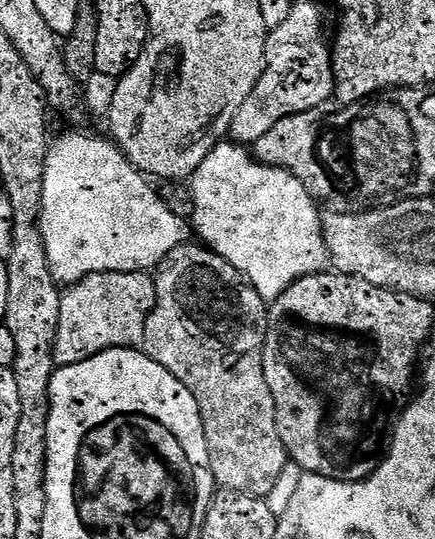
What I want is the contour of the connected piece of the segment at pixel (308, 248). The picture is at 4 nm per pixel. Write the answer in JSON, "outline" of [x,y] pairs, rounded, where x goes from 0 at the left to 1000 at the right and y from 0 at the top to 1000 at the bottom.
{"outline":[[[513,262],[492,271],[478,291],[469,291],[432,345],[446,367],[441,416],[455,427],[453,442],[499,473],[524,482],[554,510],[566,512],[566,523],[584,531],[602,555],[639,555],[644,544],[653,544],[653,536],[662,536],[683,518],[733,508],[747,497],[740,494],[752,494],[740,399],[724,371],[715,369],[699,343],[671,328],[671,321],[595,302],[563,271]]]}

